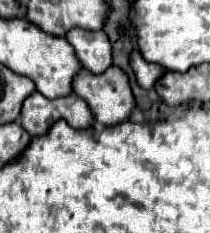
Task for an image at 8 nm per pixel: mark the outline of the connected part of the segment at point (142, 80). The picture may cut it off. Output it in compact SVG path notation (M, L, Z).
M133 50L131 52L131 68L135 72L135 78L139 82L139 86L143 86L143 90L153 90L155 88L155 82L167 72L163 66L159 64L151 64L151 62L145 62L143 56L139 54L139 50Z

